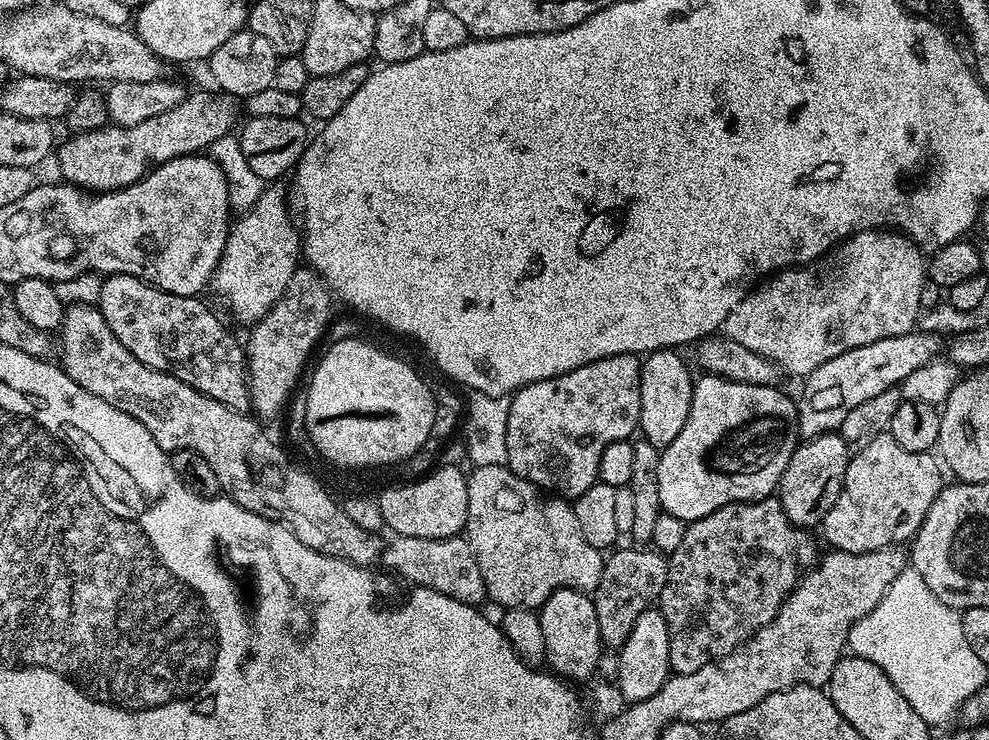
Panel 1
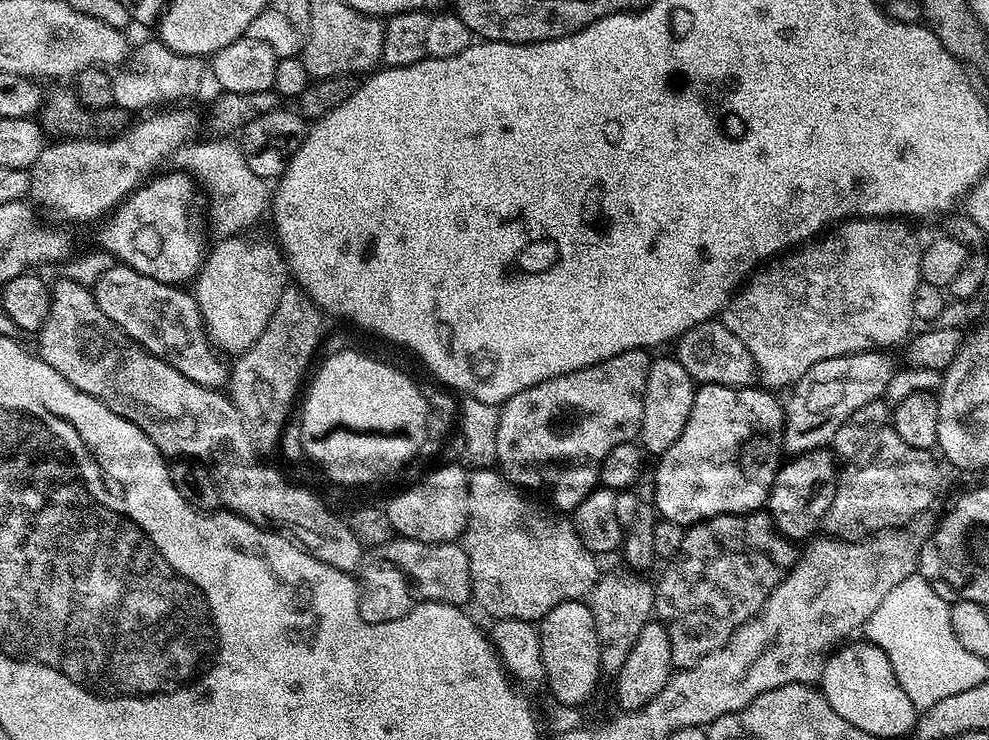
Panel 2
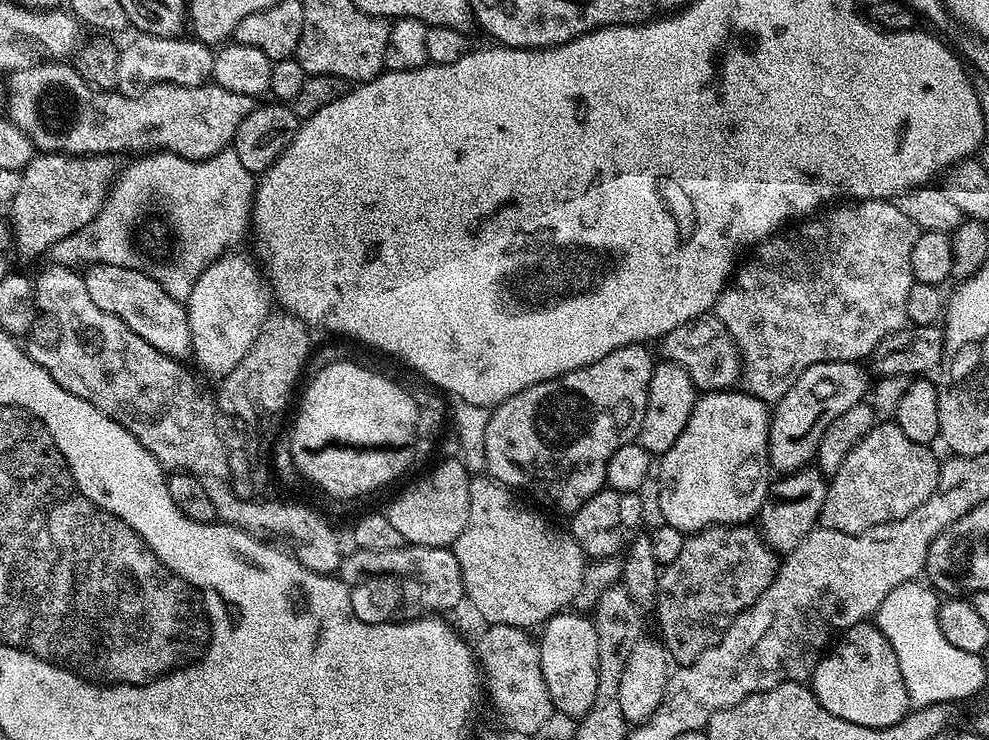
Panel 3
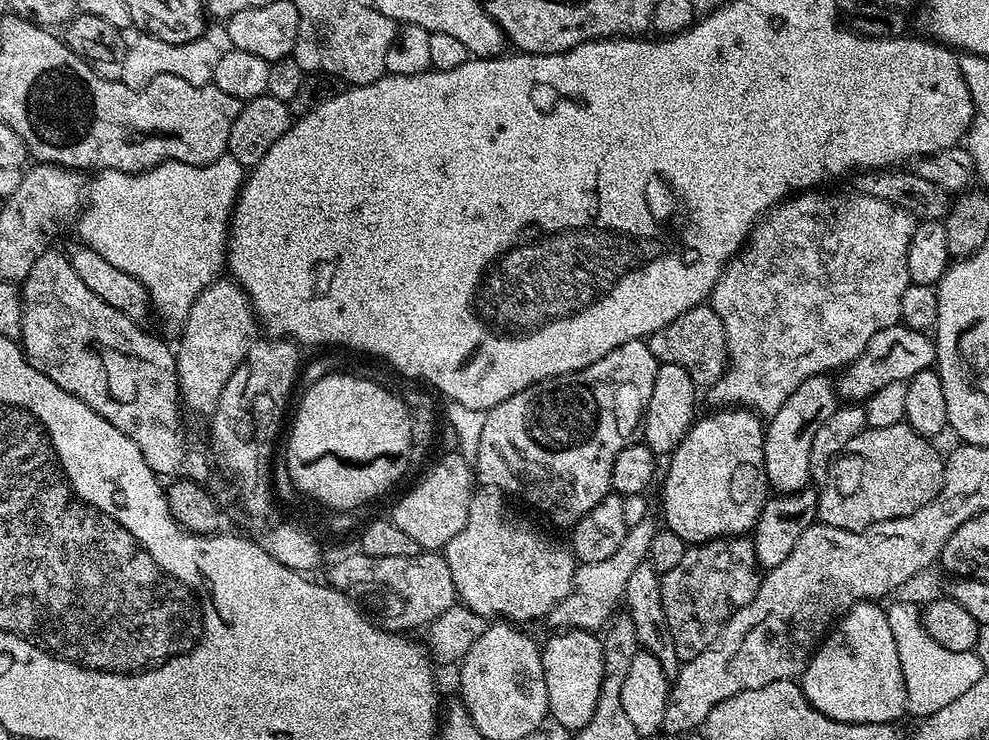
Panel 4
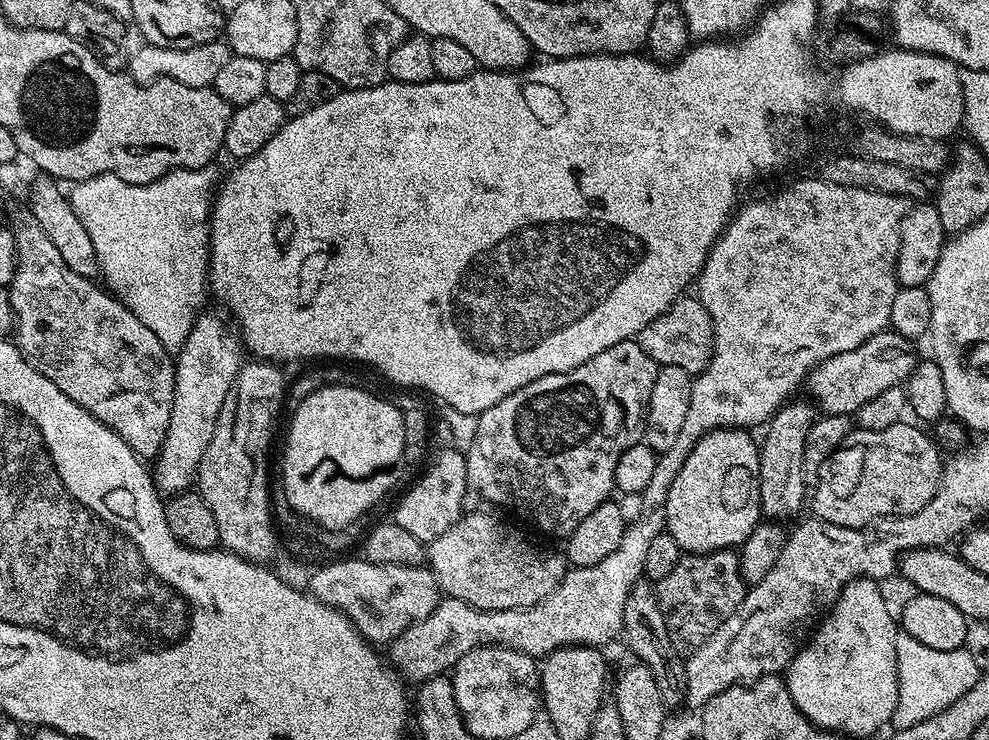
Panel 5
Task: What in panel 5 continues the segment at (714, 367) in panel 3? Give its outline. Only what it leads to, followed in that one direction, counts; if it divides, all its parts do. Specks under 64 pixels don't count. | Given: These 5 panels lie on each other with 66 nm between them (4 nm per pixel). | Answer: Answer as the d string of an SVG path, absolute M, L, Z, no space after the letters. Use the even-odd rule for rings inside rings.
M690 296L680 297L652 323L648 323L636 337L642 350L646 350L659 367L676 365L697 376L703 372L712 356L713 324L709 312L699 299Z

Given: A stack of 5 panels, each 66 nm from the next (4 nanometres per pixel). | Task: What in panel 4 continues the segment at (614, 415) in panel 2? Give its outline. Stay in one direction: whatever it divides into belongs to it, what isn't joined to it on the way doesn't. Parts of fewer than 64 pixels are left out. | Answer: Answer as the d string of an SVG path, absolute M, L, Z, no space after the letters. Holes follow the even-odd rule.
M631 340L614 350L610 350L610 354L590 362L582 370L568 372L565 376L553 376L551 380L531 384L526 390L506 398L506 402L489 408L486 413L486 426L482 426L482 443L478 446L478 454L474 461L475 479L481 485L501 489L513 497L515 497L514 495L521 496L530 507L537 508L544 516L549 516L558 527L571 530L583 516L590 514L590 510L594 510L594 506L598 506L598 502L602 502L602 498L606 498L612 492L614 458L618 458L618 454L627 444L633 443L635 436L632 435L635 432L637 435L638 429L641 427L644 412L650 402L650 394L654 394L654 378L657 367L657 360L647 343L644 340Z

